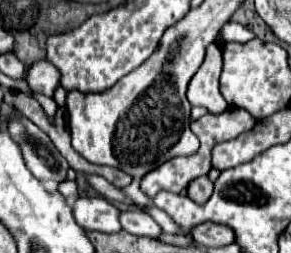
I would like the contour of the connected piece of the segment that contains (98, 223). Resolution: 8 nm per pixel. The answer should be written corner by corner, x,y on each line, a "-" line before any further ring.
79,198
73,206
73,216
79,226
83,226
87,232
121,232
119,216
121,210
115,208
105,198

